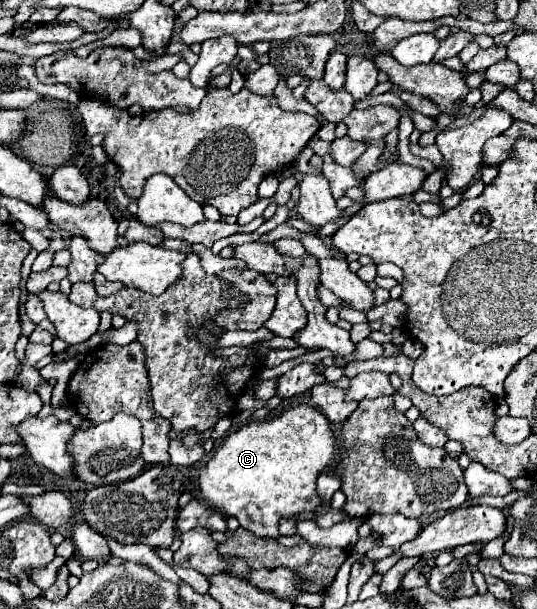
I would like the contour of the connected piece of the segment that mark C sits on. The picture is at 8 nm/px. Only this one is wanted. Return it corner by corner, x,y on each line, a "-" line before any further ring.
293,406
281,412
281,416
261,422
251,422
231,432
225,442
213,452
209,462
201,468
199,490
203,500
223,512
225,516
235,516
241,526
253,532
259,538
279,538
279,520
291,518
303,512
315,514
317,506
323,498
317,492
317,478
341,458
339,444
335,440
333,430
329,428
329,420
317,412
313,406

